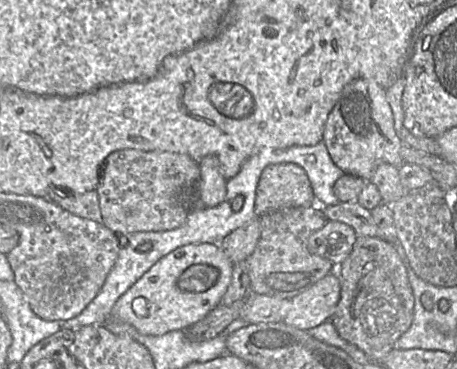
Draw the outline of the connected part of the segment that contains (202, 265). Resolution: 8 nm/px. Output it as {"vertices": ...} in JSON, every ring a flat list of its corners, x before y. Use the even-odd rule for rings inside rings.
{"vertices":[[200,243,178,248,153,265,117,300,110,319,127,323,142,335,161,336,170,331,185,330,220,304,231,282,233,265,219,244]]}

